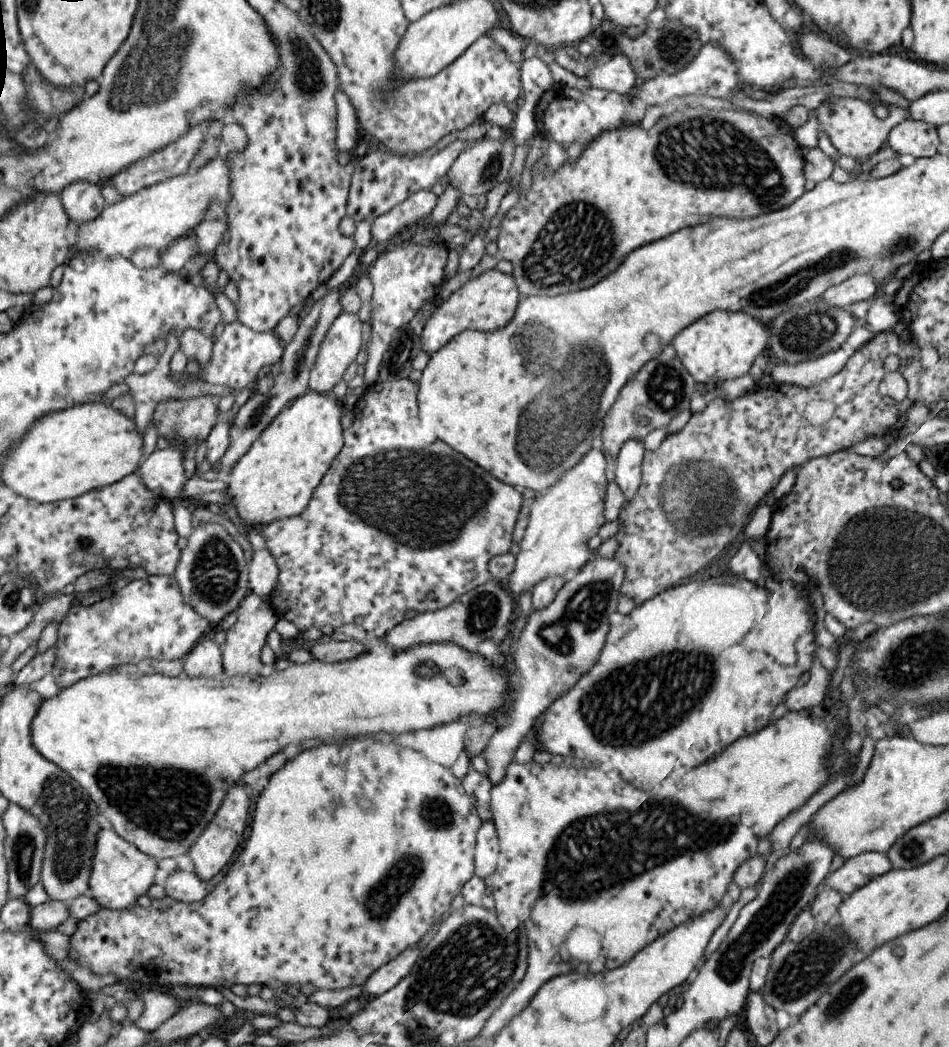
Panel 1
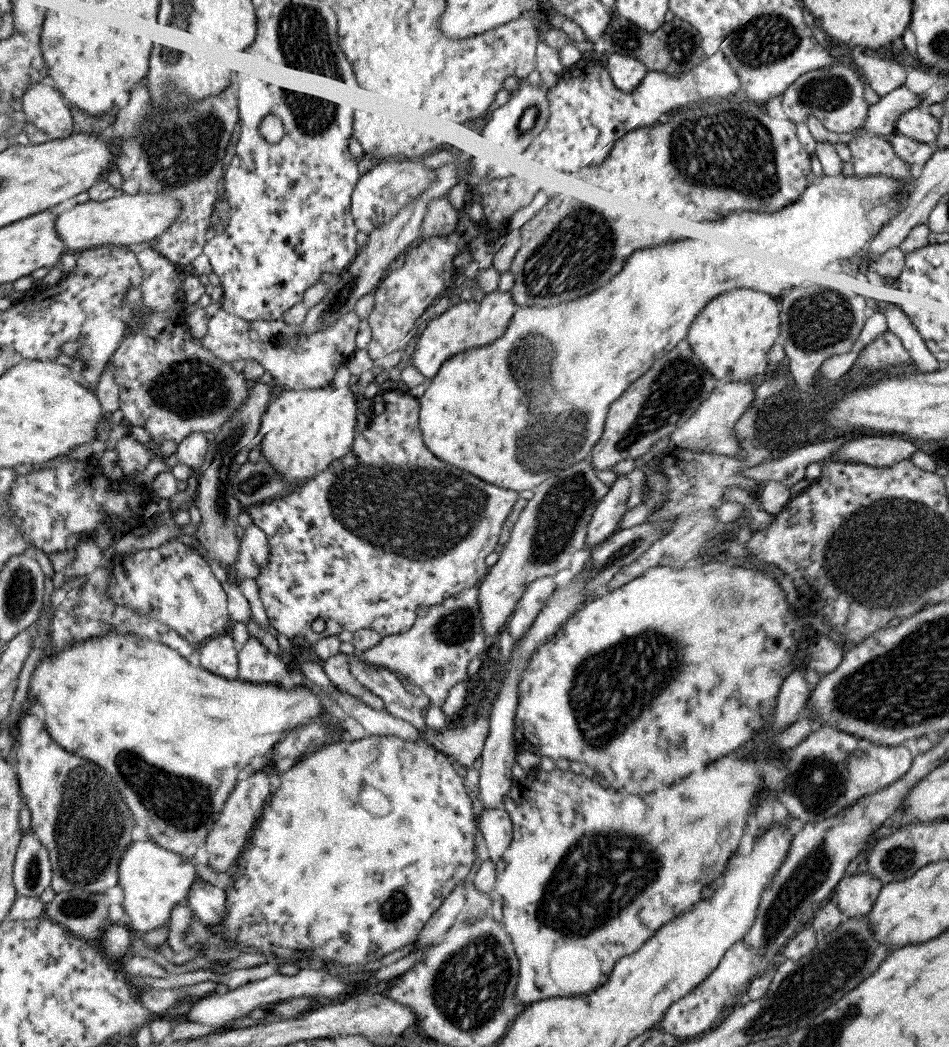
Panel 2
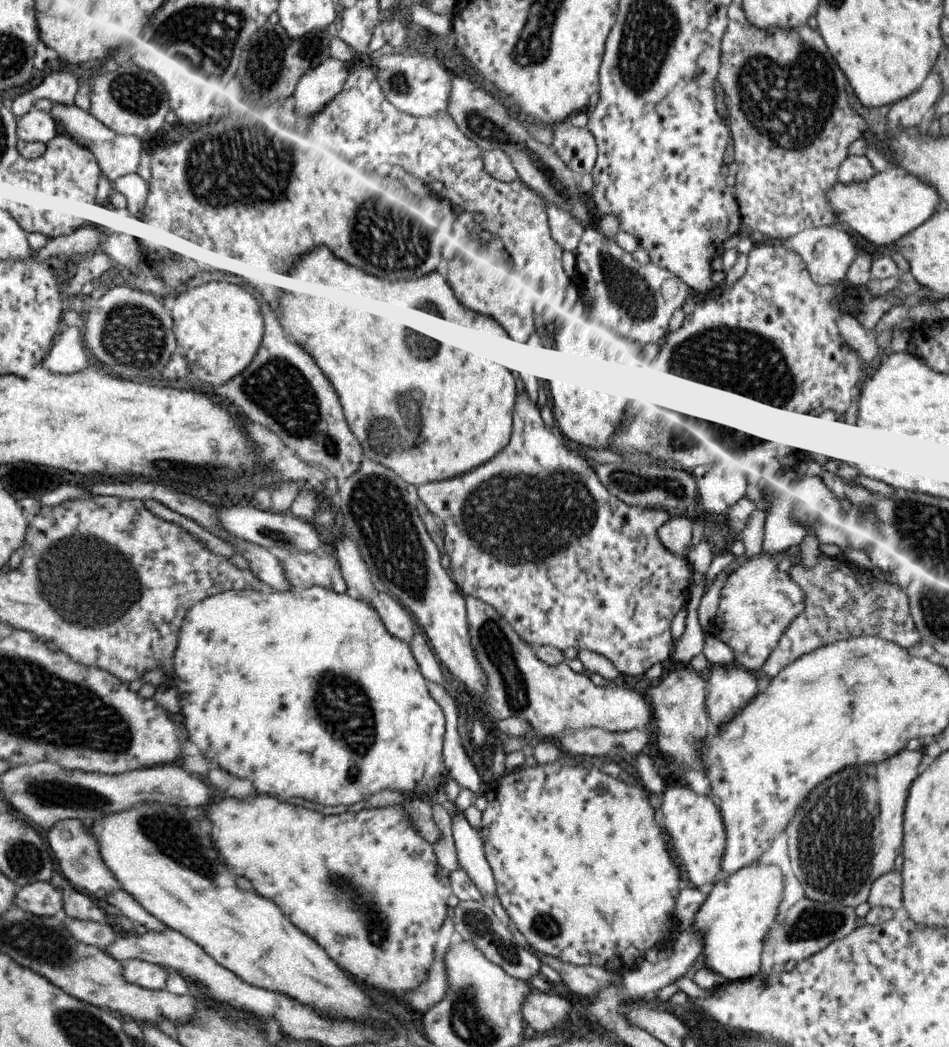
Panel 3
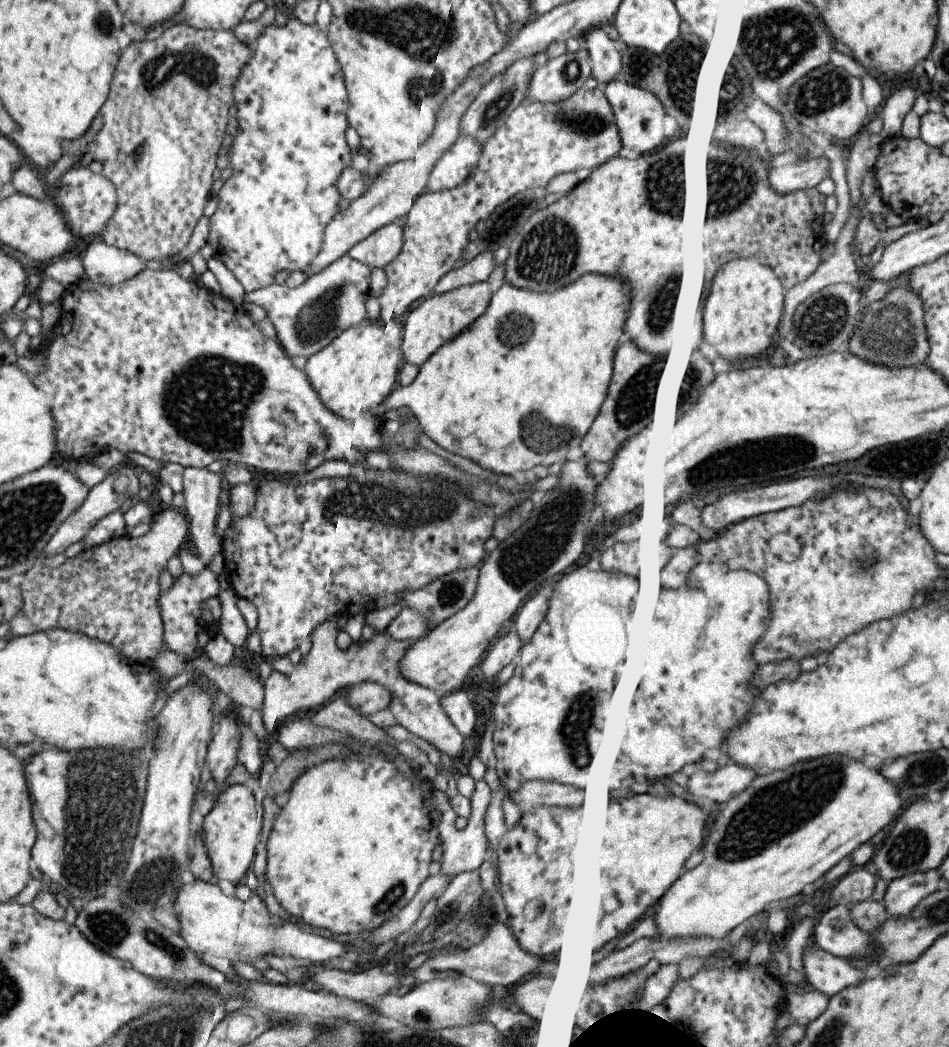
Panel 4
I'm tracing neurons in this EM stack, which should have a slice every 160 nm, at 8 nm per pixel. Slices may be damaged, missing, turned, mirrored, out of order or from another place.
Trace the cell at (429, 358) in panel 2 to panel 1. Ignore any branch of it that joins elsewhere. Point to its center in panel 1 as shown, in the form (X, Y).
(486, 303)

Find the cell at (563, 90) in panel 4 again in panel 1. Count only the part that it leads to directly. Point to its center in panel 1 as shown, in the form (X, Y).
(475, 172)

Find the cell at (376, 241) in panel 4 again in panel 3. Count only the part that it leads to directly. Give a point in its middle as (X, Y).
(565, 231)

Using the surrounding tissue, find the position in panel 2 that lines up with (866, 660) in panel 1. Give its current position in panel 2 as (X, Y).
(885, 659)

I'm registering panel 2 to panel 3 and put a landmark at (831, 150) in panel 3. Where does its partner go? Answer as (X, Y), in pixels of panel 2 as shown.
(129, 175)

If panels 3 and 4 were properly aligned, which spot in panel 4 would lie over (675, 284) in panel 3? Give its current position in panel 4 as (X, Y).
(265, 312)

